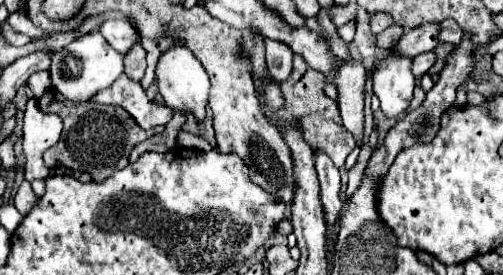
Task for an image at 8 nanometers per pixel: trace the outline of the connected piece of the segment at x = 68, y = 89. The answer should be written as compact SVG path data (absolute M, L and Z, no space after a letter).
M91 32L81 38L75 38L69 46L55 52L51 58L49 74L51 74L51 86L59 94L63 94L75 104L81 104L91 100L97 92L111 86L123 74L123 54L111 50L111 46L107 46L107 40L99 32Z

